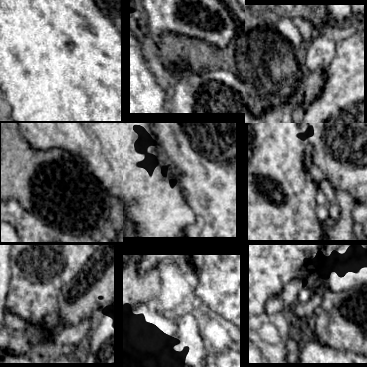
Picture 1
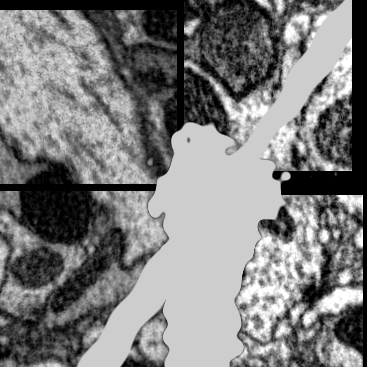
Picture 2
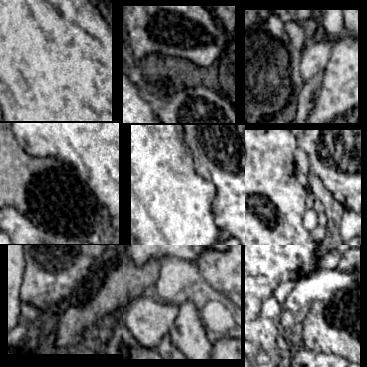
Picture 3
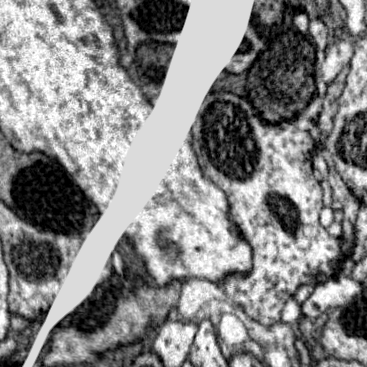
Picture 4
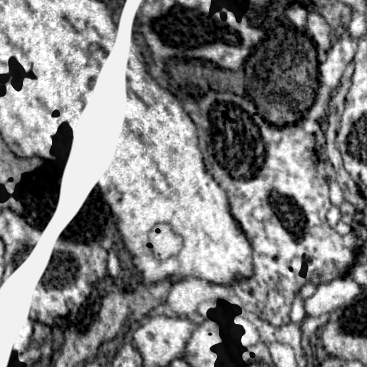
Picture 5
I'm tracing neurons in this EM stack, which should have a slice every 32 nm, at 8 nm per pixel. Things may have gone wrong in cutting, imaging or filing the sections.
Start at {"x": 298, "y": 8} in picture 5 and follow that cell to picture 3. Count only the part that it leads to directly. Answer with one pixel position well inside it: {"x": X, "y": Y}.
{"x": 277, "y": 27}

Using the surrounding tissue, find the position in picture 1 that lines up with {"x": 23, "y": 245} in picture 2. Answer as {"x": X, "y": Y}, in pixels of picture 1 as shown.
{"x": 31, "y": 237}

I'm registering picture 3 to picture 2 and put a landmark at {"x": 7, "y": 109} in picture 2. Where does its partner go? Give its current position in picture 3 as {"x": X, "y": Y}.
{"x": 18, "y": 108}

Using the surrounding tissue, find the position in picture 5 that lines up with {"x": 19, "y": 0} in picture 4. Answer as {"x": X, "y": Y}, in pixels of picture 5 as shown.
{"x": 30, "y": 7}

